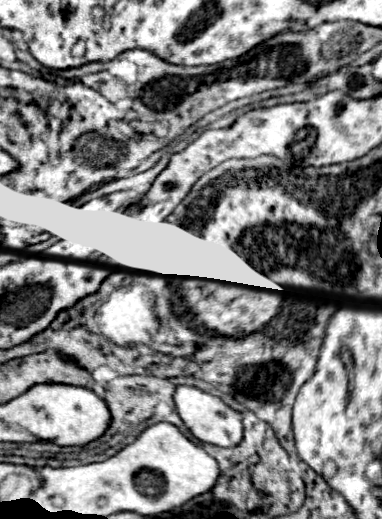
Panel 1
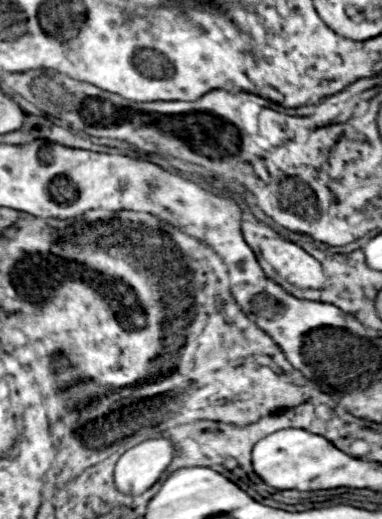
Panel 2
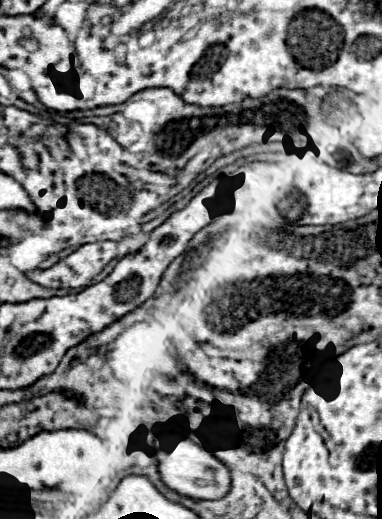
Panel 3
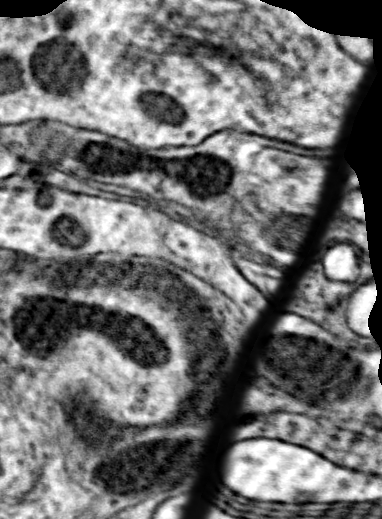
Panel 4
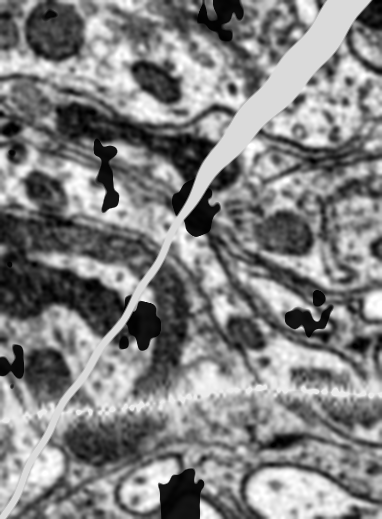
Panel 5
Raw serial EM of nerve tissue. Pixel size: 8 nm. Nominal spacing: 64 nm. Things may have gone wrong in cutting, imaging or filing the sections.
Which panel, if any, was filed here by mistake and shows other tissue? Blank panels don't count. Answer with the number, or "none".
none

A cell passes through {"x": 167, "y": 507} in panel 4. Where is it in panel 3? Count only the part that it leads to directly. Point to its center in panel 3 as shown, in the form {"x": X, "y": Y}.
{"x": 195, "y": 475}

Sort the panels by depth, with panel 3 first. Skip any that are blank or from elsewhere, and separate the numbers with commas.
3, 1, 5, 4, 2

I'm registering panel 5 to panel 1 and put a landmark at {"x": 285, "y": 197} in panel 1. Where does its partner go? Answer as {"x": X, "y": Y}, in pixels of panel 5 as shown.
{"x": 68, "y": 250}

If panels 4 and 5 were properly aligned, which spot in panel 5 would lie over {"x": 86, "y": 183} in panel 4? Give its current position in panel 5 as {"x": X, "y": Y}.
{"x": 63, "y": 143}

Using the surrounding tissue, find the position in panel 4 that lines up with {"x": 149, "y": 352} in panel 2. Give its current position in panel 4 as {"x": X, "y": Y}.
{"x": 178, "y": 388}

